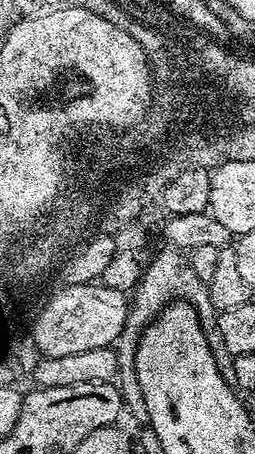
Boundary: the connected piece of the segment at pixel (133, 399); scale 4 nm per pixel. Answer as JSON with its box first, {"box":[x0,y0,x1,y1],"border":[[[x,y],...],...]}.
{"box":[116,245,219,424],"border":[[[164,245],[163,248],[147,262],[143,268],[142,276],[134,286],[131,295],[126,325],[116,345],[116,352],[119,357],[118,386],[121,399],[124,402],[125,410],[138,421],[137,424],[147,424],[149,413],[146,410],[145,398],[142,397],[142,389],[138,383],[136,369],[136,351],[140,343],[141,335],[148,324],[164,310],[171,302],[186,301],[194,293],[192,304],[200,314],[200,324],[204,331],[213,332],[219,324],[219,314],[210,301],[208,285],[201,281],[197,274],[192,271],[189,254],[177,247]]]}

